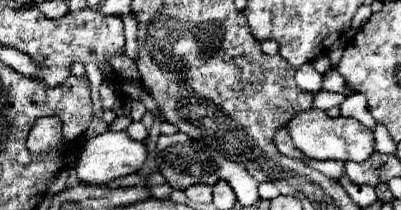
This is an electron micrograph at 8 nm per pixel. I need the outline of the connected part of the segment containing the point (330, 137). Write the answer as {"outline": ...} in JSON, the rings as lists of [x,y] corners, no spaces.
{"outline":[[[320,109],[302,111],[288,121],[288,131],[300,153],[312,159],[334,159],[334,161],[366,161],[376,153],[374,131],[362,127],[360,123],[344,117],[328,117]]]}

